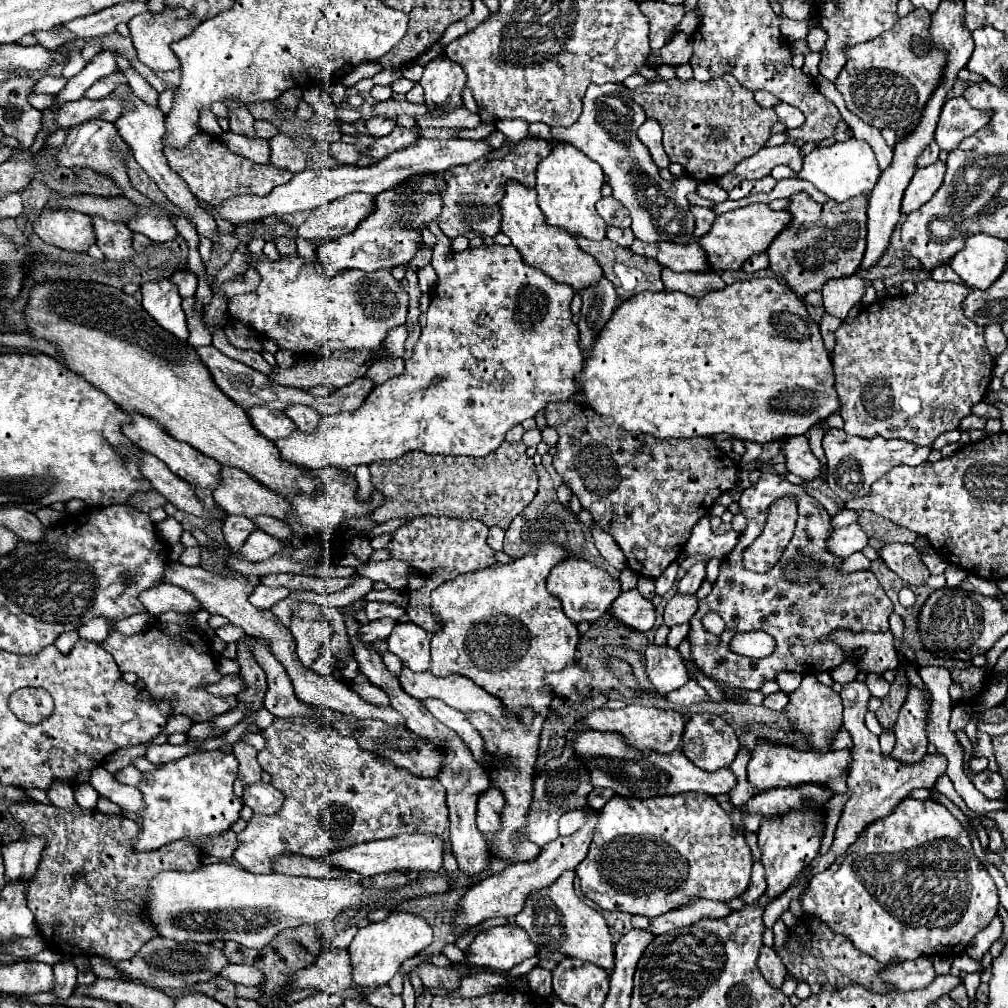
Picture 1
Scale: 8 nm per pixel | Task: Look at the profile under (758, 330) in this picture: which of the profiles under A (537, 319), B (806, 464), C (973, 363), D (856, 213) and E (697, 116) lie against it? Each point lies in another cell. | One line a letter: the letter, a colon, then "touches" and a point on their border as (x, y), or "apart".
A: touches (579, 372)
B: touches (792, 435)
C: touches (834, 385)
D: touches (787, 286)
E: apart

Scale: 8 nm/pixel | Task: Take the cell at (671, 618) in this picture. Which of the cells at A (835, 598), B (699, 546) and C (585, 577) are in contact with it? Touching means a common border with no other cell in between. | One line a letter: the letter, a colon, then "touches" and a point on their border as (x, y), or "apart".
A: touches (695, 612)
B: apart
C: apart

